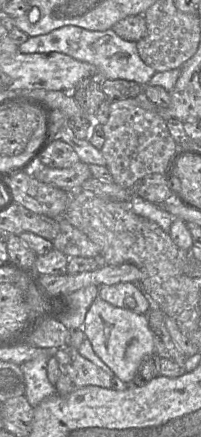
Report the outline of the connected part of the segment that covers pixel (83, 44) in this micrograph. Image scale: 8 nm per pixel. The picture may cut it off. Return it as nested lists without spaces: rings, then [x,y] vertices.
[[[67,25],[55,29],[48,34],[29,37],[18,46],[21,53],[51,53],[66,54],[78,61],[87,62],[97,69],[96,77],[102,79],[124,79],[134,81],[141,86],[162,86],[171,92],[180,76],[181,70],[176,68],[165,72],[156,72],[146,65],[139,56],[136,42],[127,41],[119,37],[112,29],[104,31],[90,31],[78,26]]]

